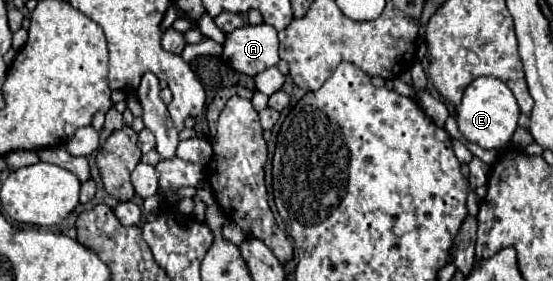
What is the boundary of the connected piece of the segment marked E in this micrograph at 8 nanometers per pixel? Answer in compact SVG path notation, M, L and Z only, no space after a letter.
M477 78L465 88L457 124L465 140L475 142L485 150L501 150L511 142L511 136L517 130L519 114L519 104L505 82L497 78Z

